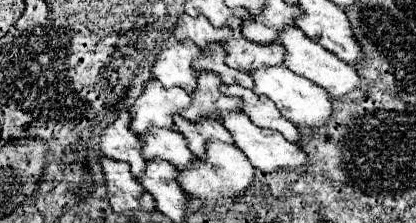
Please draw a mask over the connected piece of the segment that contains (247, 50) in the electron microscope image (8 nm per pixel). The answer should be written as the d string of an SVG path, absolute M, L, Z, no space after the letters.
M230 18L228 24L234 32L234 36L226 42L226 64L236 70L258 70L262 66L282 66L282 58L286 58L286 50L282 50L282 44L278 46L262 46L254 44L244 38L242 34L242 22L240 18Z

